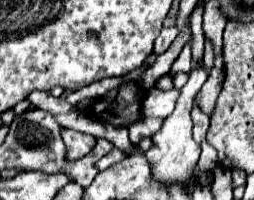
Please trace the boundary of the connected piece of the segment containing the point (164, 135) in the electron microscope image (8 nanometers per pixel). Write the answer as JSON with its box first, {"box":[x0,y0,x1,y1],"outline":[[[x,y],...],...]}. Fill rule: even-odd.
{"box":[145,63,207,183],"outline":[[[197,63],[193,65],[193,69],[189,71],[189,81],[185,83],[185,87],[181,89],[179,93],[179,99],[177,99],[177,105],[175,105],[175,111],[163,121],[161,129],[151,137],[153,141],[153,147],[145,153],[149,163],[153,165],[153,175],[159,177],[159,181],[175,181],[175,183],[185,183],[187,179],[193,177],[193,169],[197,165],[197,159],[199,159],[199,153],[201,153],[201,147],[195,143],[193,135],[191,135],[191,109],[193,109],[193,101],[195,101],[195,95],[197,91],[203,87],[203,83],[207,81],[207,71],[205,71],[205,65],[203,63]]]}

